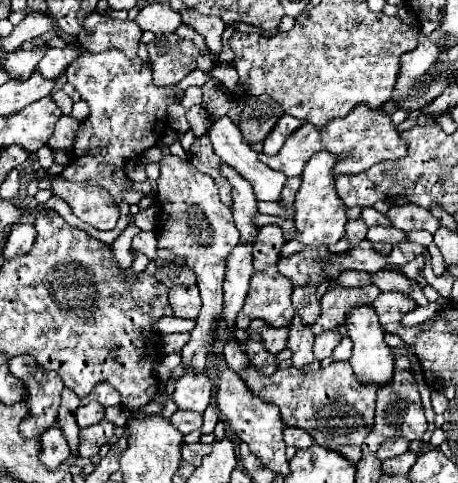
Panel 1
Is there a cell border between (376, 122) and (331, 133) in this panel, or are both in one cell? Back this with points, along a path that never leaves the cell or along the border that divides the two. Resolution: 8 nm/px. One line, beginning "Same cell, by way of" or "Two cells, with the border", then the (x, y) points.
Same cell, by way of (351, 125)

